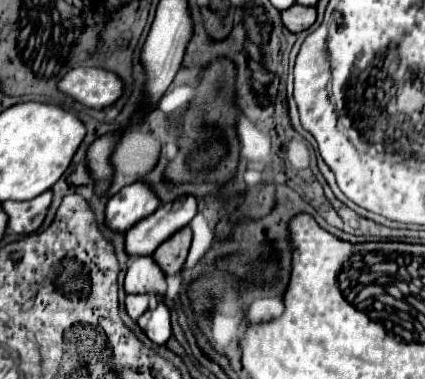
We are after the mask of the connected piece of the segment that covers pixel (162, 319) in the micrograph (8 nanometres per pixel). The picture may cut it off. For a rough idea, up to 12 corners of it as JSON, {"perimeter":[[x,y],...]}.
{"perimeter":[[164,303],[146,311],[138,325],[154,345],[172,335],[170,313]]}

